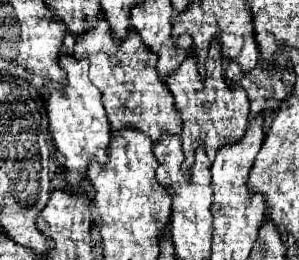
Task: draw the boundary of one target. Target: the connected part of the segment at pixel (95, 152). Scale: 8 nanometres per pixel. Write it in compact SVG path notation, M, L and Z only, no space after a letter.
M59 54L59 64L67 72L67 84L47 82L47 116L55 146L65 156L63 164L69 174L67 182L79 184L91 158L97 158L97 162L103 162L103 158L107 158L105 148L111 138L111 124L101 102L101 92L89 80L89 64L85 60L73 58L71 54Z

